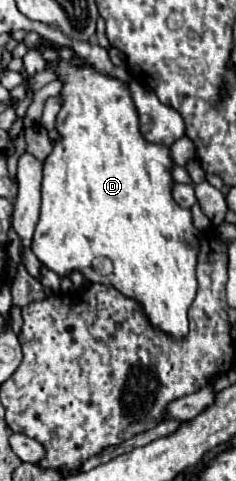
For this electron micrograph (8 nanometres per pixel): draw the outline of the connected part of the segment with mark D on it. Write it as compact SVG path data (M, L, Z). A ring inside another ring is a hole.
M56 48L58 62L48 64L62 82L60 112L56 116L58 140L54 150L44 160L42 208L40 220L32 238L32 252L48 270L58 276L68 276L72 270L82 272L90 282L112 284L122 294L142 304L154 326L166 330L174 338L188 334L188 308L196 296L196 256L198 230L192 224L192 214L180 208L172 198L172 156L170 148L152 144L140 134L138 112L132 102L128 84L94 70L90 64L72 64L76 52L72 48ZM96 256L108 256L114 264L110 276L98 276L92 270Z

